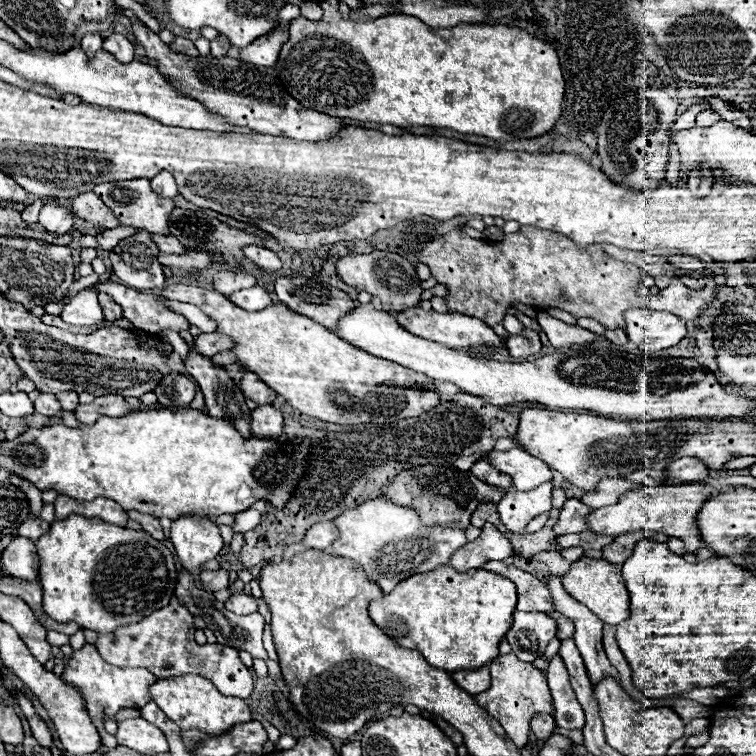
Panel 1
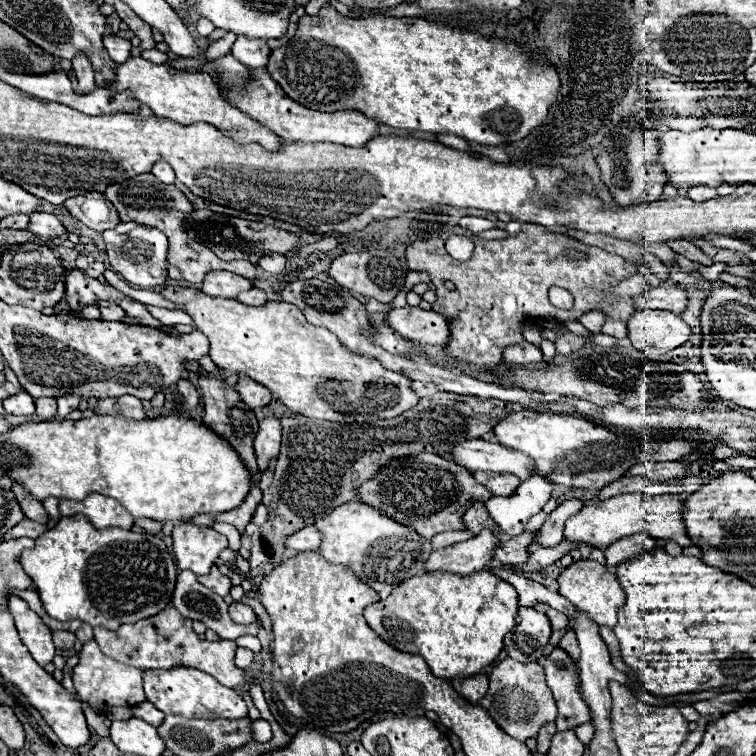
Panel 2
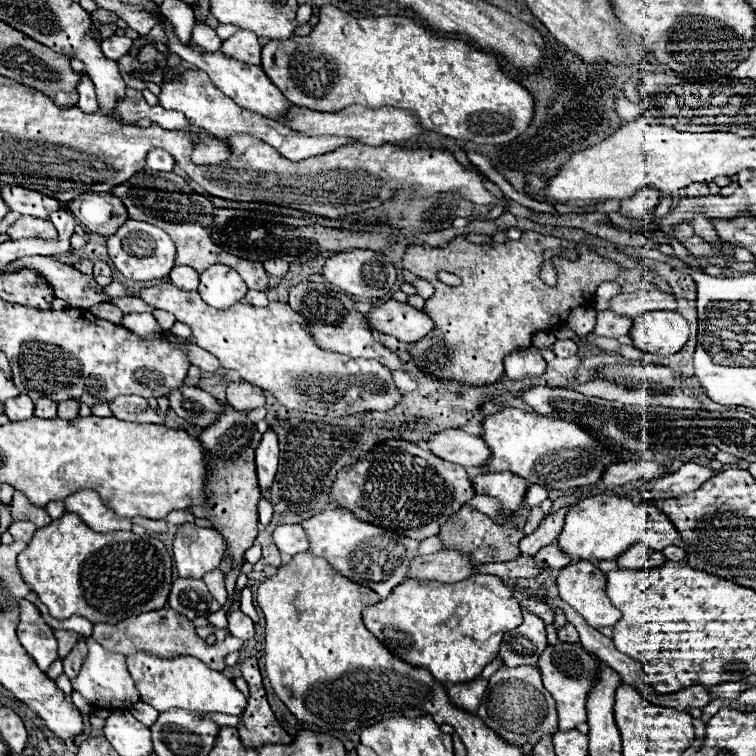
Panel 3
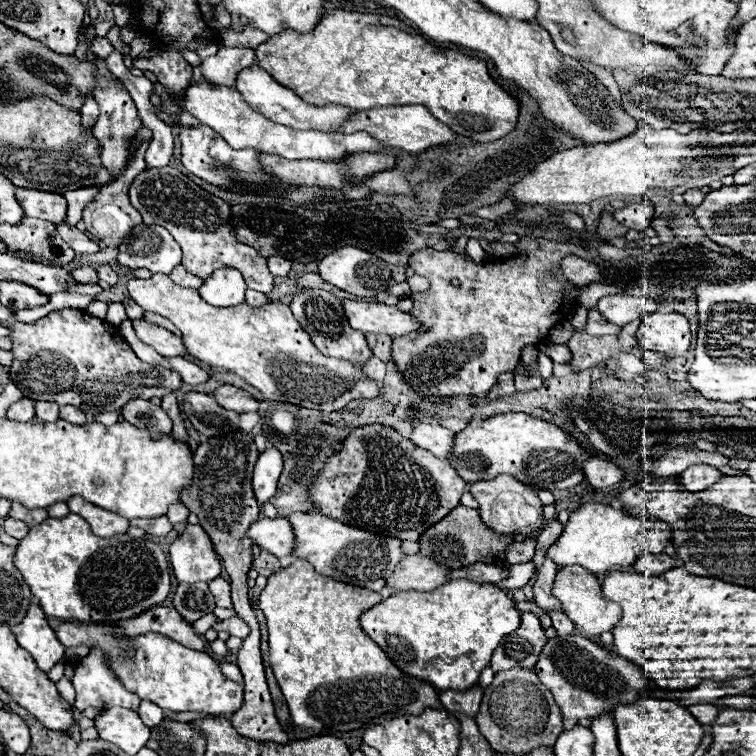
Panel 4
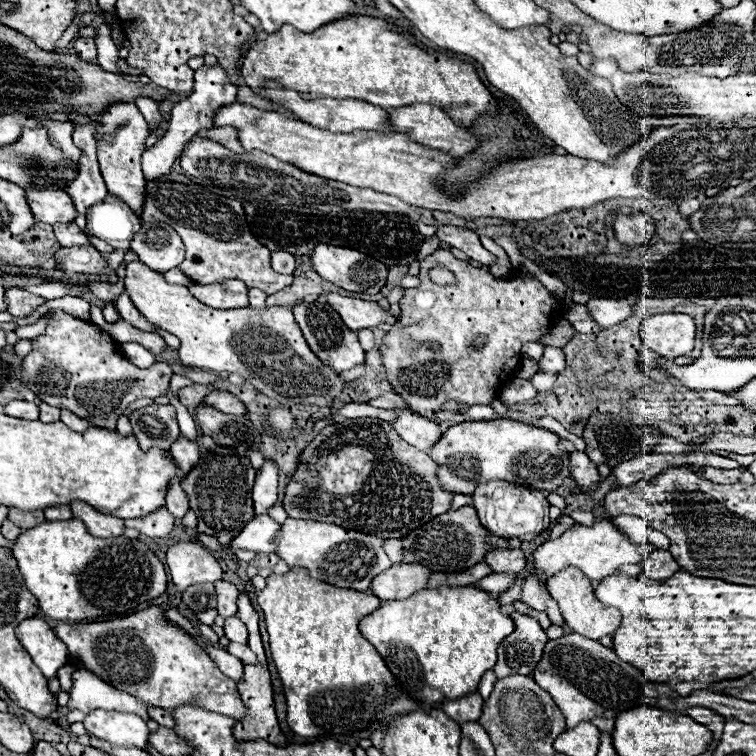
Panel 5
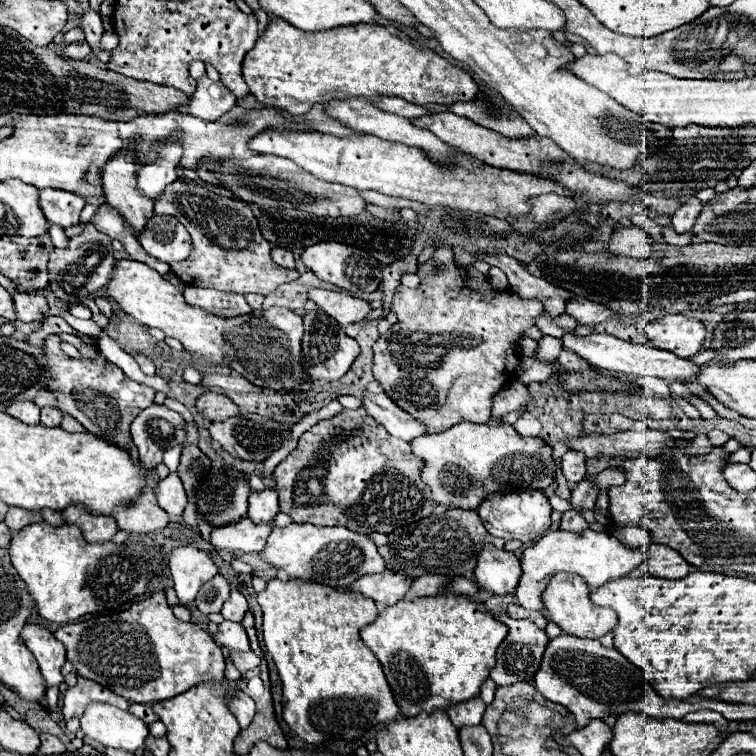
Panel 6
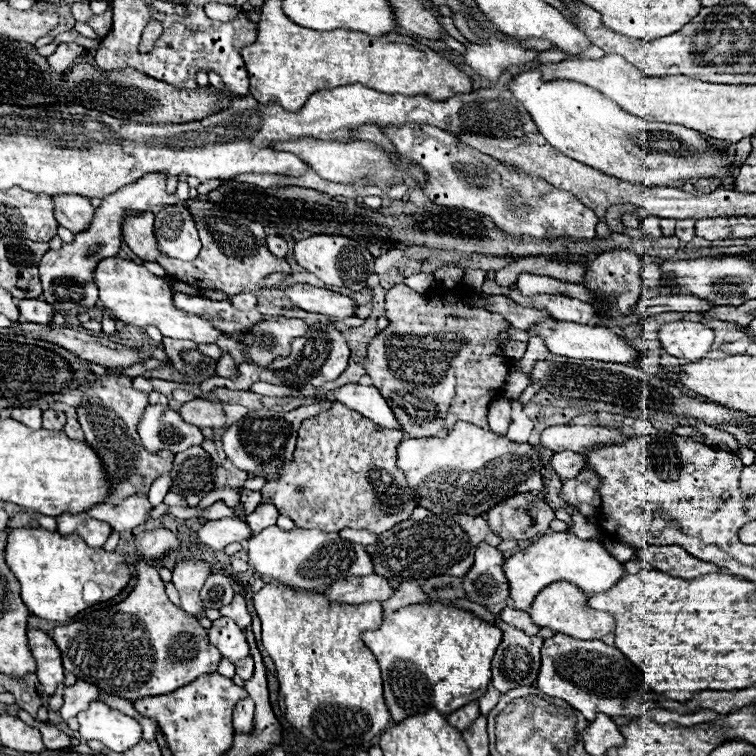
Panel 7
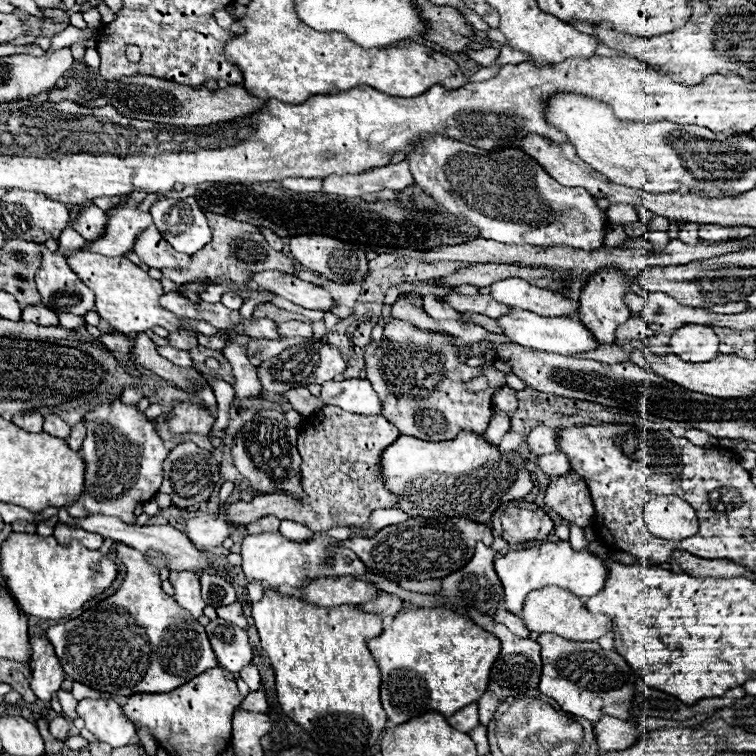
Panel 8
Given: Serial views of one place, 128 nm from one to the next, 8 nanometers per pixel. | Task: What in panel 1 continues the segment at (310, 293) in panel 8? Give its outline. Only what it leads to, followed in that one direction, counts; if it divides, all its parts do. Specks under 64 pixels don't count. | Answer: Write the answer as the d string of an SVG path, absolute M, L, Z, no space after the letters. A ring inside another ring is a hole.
M420 308L416 310L408 310L396 316L396 320L400 322L400 326L404 330L408 330L414 336L432 340L432 342L440 342L446 344L450 348L476 348L476 346L488 346L494 350L506 350L504 340L490 328L486 326L482 320L466 316L466 314L458 314L458 312L450 312L450 314L440 314L440 312L424 312Z

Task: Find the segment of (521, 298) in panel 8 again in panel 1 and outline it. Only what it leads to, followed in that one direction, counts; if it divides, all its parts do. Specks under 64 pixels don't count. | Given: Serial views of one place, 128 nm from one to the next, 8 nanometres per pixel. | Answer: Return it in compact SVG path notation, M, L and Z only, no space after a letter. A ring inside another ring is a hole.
M709 276L704 290L690 290L680 282L680 278L674 278L674 282L668 288L662 288L660 294L648 300L648 306L652 310L676 314L678 318L684 318L684 320L696 320L702 312L710 308L715 287L714 276Z

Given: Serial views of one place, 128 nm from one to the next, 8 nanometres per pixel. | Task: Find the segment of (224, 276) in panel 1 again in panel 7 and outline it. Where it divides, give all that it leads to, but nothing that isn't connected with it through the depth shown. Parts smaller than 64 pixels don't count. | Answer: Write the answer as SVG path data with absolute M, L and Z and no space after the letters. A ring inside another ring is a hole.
M174 294L174 304L188 312L188 314L198 314L206 318L208 322L214 324L214 328L224 330L224 332L246 332L250 326L256 322L264 320L264 316L258 310L238 310L232 306L230 298L224 300L210 300L204 294Z

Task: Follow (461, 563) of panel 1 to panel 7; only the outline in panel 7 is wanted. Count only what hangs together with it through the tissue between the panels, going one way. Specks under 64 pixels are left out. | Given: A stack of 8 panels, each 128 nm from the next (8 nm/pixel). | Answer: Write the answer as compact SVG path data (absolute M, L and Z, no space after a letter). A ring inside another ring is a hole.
M378 574L372 576L358 576L358 578L344 578L342 582L334 582L328 592L324 592L332 602L346 602L346 604L364 604L364 602L386 602L394 596L394 586L388 578Z

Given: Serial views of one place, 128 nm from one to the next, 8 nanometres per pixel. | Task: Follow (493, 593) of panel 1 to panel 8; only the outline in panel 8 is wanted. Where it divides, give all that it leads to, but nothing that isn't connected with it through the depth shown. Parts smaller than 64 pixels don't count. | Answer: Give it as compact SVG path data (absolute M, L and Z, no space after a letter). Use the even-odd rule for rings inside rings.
M448 608L404 610L380 636L368 640L368 648L382 672L380 700L392 724L426 712L440 712L448 718L466 704L478 702L488 690L490 668L500 654L494 634Z

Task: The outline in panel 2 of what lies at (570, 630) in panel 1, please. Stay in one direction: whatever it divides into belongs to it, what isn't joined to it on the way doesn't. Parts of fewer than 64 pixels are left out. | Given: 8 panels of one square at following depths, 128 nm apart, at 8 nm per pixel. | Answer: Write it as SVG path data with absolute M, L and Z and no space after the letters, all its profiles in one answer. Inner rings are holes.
M536 604L536 610L546 614L552 622L552 628L554 630L562 630L562 628L568 628L568 618L562 614L562 612L556 612L554 608L550 608L548 604Z

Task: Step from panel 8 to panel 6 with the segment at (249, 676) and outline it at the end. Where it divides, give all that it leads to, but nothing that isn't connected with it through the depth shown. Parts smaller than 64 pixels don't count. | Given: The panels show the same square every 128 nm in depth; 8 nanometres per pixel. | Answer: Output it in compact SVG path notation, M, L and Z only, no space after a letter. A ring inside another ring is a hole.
M231 650L230 659L234 664L236 664L236 668L238 668L240 672L246 672L246 670L252 670L252 668L260 666L260 658L258 658L252 650L248 650L248 652Z

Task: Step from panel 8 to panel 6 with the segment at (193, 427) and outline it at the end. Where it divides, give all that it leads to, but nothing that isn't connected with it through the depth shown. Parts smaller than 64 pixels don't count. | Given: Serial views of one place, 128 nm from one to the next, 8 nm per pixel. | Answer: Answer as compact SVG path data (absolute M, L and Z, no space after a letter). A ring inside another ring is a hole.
M206 392L196 400L196 408L202 414L202 418L214 422L214 420L226 420L232 416L238 416L238 406L222 394Z

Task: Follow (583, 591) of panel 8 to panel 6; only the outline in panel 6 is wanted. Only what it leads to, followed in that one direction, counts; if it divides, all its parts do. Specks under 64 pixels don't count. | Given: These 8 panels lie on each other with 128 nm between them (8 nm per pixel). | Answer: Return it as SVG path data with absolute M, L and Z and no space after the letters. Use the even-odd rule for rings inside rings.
M590 528L584 530L582 534L564 530L548 532L534 546L526 548L520 558L522 576L516 586L516 600L526 610L542 612L544 610L542 592L554 574L558 572L580 574L592 588L596 588L598 584L606 584L612 578L628 576L642 562L644 562L644 548L628 548L608 532L594 532Z

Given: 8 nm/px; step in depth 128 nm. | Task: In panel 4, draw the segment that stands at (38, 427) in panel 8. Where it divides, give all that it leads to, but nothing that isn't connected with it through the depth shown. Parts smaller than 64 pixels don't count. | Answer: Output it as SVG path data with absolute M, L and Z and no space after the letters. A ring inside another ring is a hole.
M22 398L8 408L8 420L20 420L20 422L30 422L34 418L34 400Z

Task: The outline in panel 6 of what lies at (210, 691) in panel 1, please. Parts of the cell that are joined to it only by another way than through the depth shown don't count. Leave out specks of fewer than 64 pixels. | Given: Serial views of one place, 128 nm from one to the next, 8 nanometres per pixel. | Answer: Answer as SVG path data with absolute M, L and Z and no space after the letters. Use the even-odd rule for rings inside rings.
M164 592L152 594L148 600L132 604L130 610L112 614L112 616L100 616L92 618L80 624L66 624L60 626L54 636L66 646L66 658L68 662L74 664L76 672L88 680L94 680L112 692L138 702L138 704L148 704L148 702L162 702L170 700L202 682L214 680L222 682L224 676L224 656L220 646L210 638L208 632L204 632L200 626L192 622L182 622L178 620L170 606L166 604ZM241 690L236 691L229 699L228 708L238 718L240 728L246 728L254 718L254 700Z

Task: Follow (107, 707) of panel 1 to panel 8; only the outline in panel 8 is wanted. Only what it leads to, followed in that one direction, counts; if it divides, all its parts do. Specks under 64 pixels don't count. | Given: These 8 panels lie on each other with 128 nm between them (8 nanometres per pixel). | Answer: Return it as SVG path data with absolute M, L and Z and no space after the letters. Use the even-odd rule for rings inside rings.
M58 690L58 698L60 698L60 704L62 704L62 714L70 720L78 718L76 714L76 708L78 708L78 700L72 696L72 692L66 692L66 690Z

